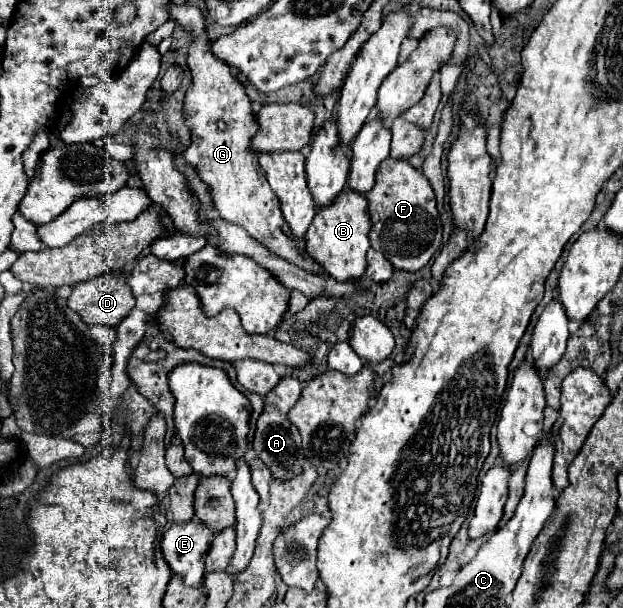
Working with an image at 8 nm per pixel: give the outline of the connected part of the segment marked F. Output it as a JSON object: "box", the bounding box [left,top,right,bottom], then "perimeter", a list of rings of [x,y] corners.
{"box":[365,158,443,282],"perimeter":[[[393,158],[383,160],[377,170],[377,182],[373,190],[365,194],[365,198],[369,202],[369,216],[373,222],[373,228],[369,232],[373,250],[367,252],[367,272],[365,272],[367,280],[387,282],[393,274],[393,266],[397,270],[417,272],[443,246],[441,240],[443,228],[431,184],[407,160],[393,160]]]}

